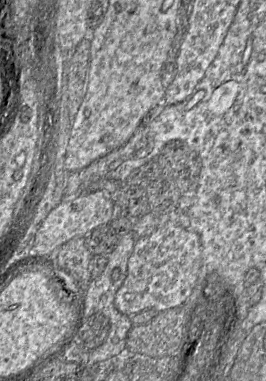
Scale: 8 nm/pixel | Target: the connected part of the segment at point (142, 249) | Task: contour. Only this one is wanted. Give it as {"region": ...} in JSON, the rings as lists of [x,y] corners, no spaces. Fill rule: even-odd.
{"region":[[[174,214],[163,217],[155,231],[137,239],[128,261],[127,276],[115,295],[116,309],[127,316],[144,310],[162,312],[183,306],[198,286],[201,269],[199,235],[176,223]]]}

